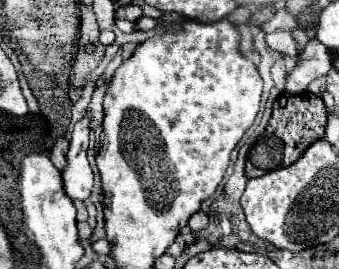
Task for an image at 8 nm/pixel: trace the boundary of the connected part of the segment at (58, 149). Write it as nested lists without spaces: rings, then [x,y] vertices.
[[[62,135],[62,137],[56,139],[56,143],[54,143],[52,151],[50,151],[50,159],[52,159],[54,167],[60,169],[60,171],[64,167],[64,163],[66,163],[66,151],[68,151],[68,137]]]

